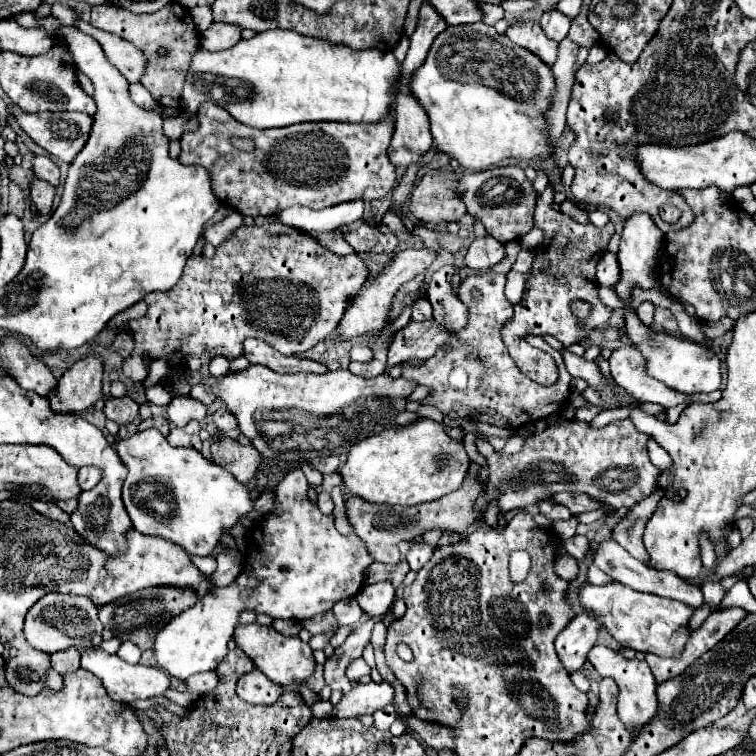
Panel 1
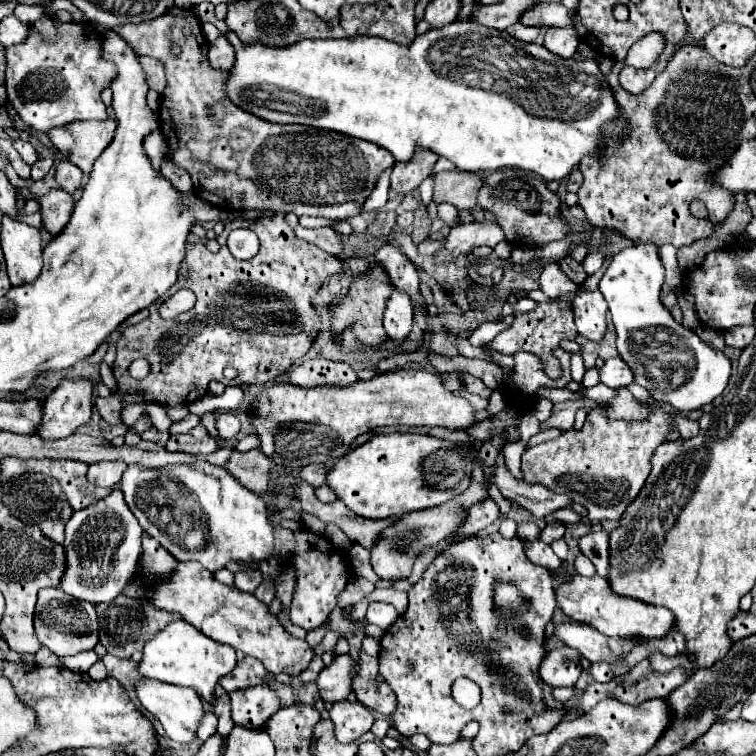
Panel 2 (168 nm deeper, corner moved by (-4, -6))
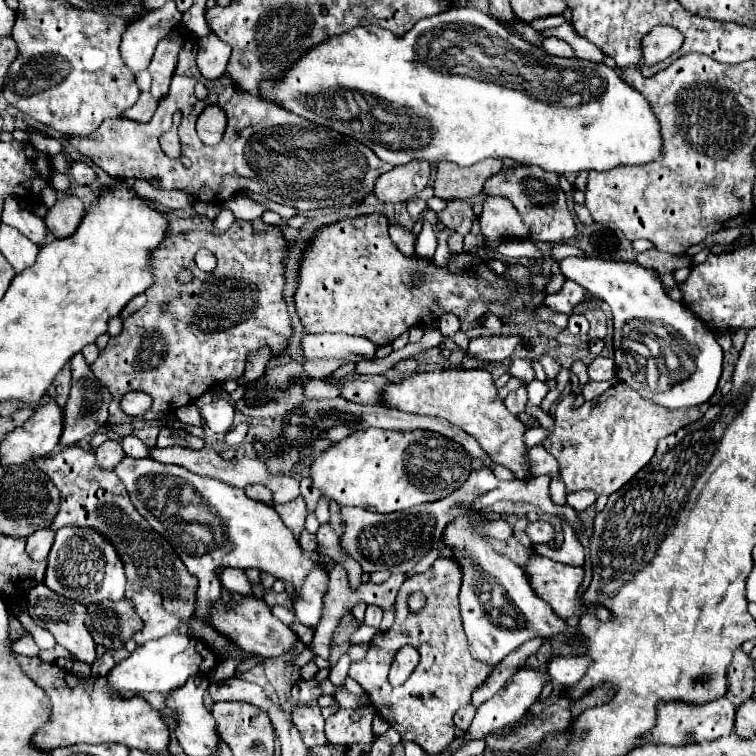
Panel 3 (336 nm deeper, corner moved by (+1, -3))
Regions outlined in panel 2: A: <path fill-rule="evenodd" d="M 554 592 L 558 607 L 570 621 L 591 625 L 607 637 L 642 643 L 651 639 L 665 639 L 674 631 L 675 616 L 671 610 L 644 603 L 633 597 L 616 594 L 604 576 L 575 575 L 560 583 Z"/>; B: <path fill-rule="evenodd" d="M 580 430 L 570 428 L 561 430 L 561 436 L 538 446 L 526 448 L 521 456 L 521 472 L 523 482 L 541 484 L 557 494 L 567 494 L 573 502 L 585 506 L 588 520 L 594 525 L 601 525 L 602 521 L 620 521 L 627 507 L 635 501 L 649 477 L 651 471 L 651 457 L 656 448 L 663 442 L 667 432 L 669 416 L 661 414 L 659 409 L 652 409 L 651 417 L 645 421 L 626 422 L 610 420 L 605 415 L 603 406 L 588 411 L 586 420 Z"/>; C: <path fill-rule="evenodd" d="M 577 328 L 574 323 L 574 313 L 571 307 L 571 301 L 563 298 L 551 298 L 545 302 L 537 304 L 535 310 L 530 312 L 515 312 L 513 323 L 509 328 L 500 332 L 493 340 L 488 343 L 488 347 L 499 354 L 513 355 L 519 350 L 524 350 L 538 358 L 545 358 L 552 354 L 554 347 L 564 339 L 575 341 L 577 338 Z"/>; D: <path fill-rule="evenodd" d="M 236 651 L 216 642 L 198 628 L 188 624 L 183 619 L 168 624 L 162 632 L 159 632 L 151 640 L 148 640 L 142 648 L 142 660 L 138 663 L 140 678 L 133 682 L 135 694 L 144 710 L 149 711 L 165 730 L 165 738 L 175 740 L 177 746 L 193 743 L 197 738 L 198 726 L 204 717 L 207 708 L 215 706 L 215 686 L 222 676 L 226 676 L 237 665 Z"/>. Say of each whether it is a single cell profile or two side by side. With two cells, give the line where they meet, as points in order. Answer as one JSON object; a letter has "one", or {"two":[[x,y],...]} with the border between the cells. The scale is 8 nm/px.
{"A":"one","B":"one","C":"one","D":{"two":[[141,677],[148,676],[163,682],[192,687],[199,694],[205,706]]}}

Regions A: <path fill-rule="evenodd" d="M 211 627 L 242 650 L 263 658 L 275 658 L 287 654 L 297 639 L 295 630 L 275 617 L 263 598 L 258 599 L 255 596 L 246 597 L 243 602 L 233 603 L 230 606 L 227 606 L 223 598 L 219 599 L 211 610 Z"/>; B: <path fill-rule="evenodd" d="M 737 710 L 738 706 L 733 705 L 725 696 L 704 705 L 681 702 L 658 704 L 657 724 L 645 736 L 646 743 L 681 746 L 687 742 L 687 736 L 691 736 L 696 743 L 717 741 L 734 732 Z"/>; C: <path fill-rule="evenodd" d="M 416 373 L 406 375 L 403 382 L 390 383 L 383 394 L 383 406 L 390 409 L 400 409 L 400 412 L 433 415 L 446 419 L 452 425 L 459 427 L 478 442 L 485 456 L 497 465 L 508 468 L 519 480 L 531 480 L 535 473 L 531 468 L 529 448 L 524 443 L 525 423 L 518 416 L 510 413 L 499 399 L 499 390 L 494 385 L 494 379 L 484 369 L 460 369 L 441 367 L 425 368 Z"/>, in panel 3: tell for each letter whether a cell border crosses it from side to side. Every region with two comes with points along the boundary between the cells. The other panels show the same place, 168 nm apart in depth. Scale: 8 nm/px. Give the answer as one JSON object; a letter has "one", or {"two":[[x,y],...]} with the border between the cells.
{"A":"one","B":"one","C":"one"}

